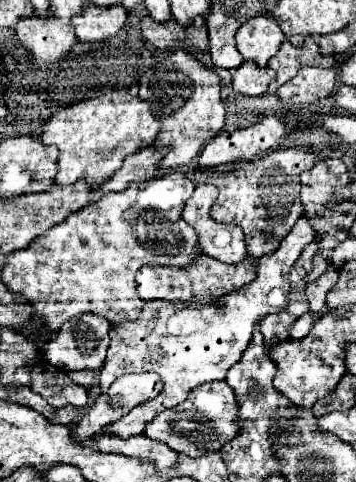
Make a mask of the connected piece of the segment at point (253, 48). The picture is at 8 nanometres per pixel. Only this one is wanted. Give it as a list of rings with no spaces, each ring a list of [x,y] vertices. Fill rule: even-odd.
[[[258,16],[242,24],[236,32],[236,46],[244,60],[254,60],[258,66],[266,66],[266,62],[280,50],[284,42],[284,34],[278,28],[276,20],[270,16]],[[270,20],[270,28],[268,22]]]

